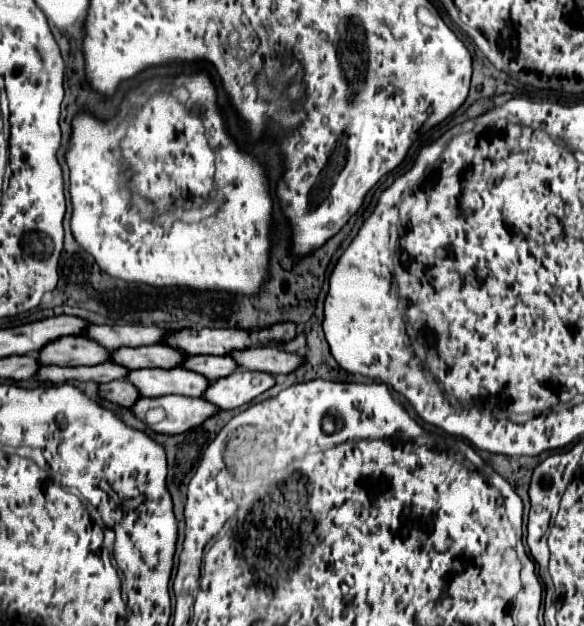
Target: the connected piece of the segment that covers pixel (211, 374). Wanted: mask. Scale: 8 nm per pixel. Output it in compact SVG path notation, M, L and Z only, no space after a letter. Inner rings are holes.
M188 356L184 368L204 374L210 380L224 378L238 370L238 362L232 356Z

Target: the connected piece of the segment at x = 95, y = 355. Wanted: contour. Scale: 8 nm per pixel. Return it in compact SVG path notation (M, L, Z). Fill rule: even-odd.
M66 336L66 338L58 338L50 344L46 344L46 348L40 350L38 360L42 360L42 364L56 364L56 366L96 366L102 362L110 362L112 360L112 350L100 346L94 340L88 338L74 338L74 336Z

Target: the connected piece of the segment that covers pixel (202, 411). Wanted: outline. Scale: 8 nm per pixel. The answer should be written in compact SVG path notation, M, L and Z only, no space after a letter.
M160 396L160 398L140 398L134 406L132 412L136 418L144 420L146 412L162 406L166 410L166 418L158 424L152 424L154 432L162 434L182 434L190 428L196 428L202 424L206 418L214 416L220 412L218 406L210 404L204 398L186 398L186 396Z

